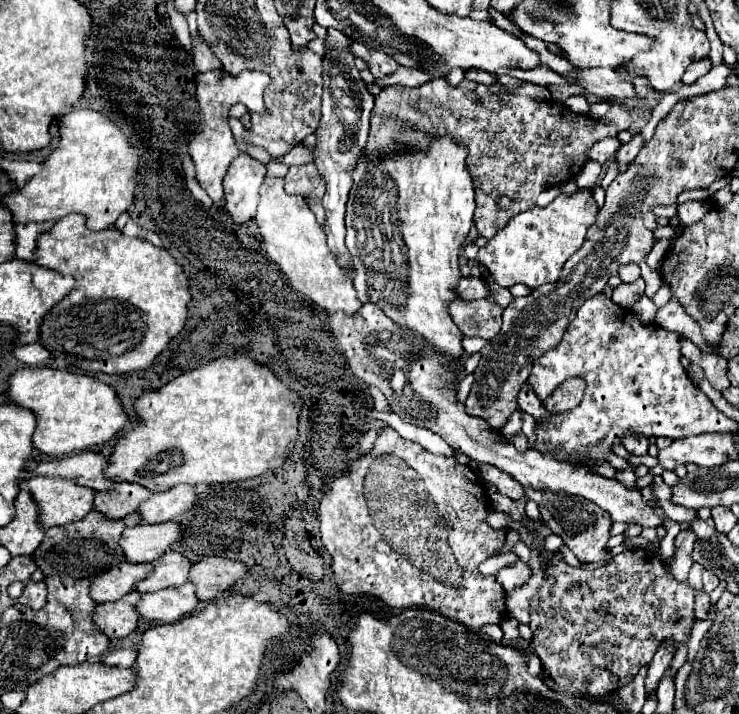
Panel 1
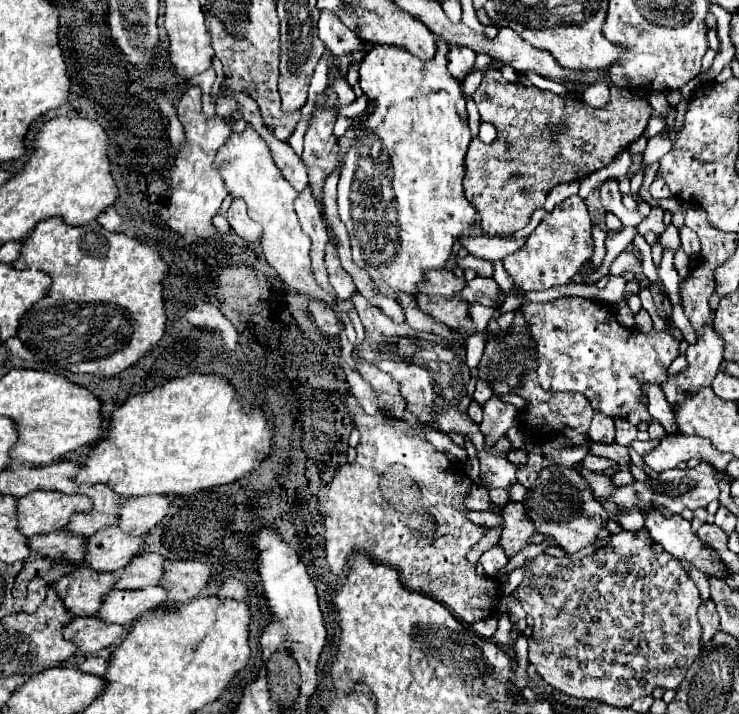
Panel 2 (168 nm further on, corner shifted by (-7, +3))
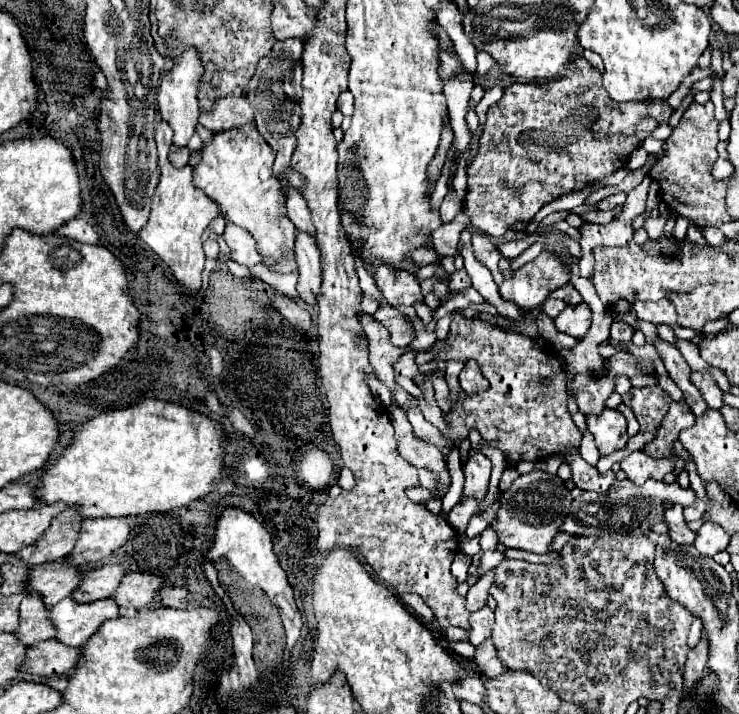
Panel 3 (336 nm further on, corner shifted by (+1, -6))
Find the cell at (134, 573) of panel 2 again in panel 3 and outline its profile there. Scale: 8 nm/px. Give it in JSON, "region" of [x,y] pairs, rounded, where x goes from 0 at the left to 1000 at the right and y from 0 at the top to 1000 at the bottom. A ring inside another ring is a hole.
{"region":[[[143,790],[127,796],[116,801],[111,818],[97,829],[97,838],[106,843],[130,843],[149,838],[160,826],[168,807],[171,796],[165,790]]]}

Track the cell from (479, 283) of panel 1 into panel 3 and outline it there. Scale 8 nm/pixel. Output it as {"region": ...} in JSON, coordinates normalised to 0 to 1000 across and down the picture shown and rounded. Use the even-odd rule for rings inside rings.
{"region":[[[512,375],[506,392],[530,429],[560,429],[563,423],[574,420],[568,395],[558,381],[544,378],[539,387],[533,387],[530,381],[522,381],[522,375]]]}

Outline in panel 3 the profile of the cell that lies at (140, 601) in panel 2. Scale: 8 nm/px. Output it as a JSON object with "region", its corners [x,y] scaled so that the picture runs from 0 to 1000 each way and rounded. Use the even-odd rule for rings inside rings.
{"region":[[[100,838],[81,840],[68,854],[68,868],[78,880],[78,896],[92,905],[111,905],[122,896],[130,882],[143,871],[162,863],[162,849],[157,840],[130,840],[122,846],[108,846]]]}

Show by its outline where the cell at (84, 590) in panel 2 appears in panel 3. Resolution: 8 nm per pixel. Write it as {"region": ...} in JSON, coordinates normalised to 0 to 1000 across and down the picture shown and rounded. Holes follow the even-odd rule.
{"region":[[[41,829],[27,846],[27,877],[22,882],[30,902],[49,902],[76,891],[73,871],[68,868],[68,852],[60,846],[60,835]]]}

